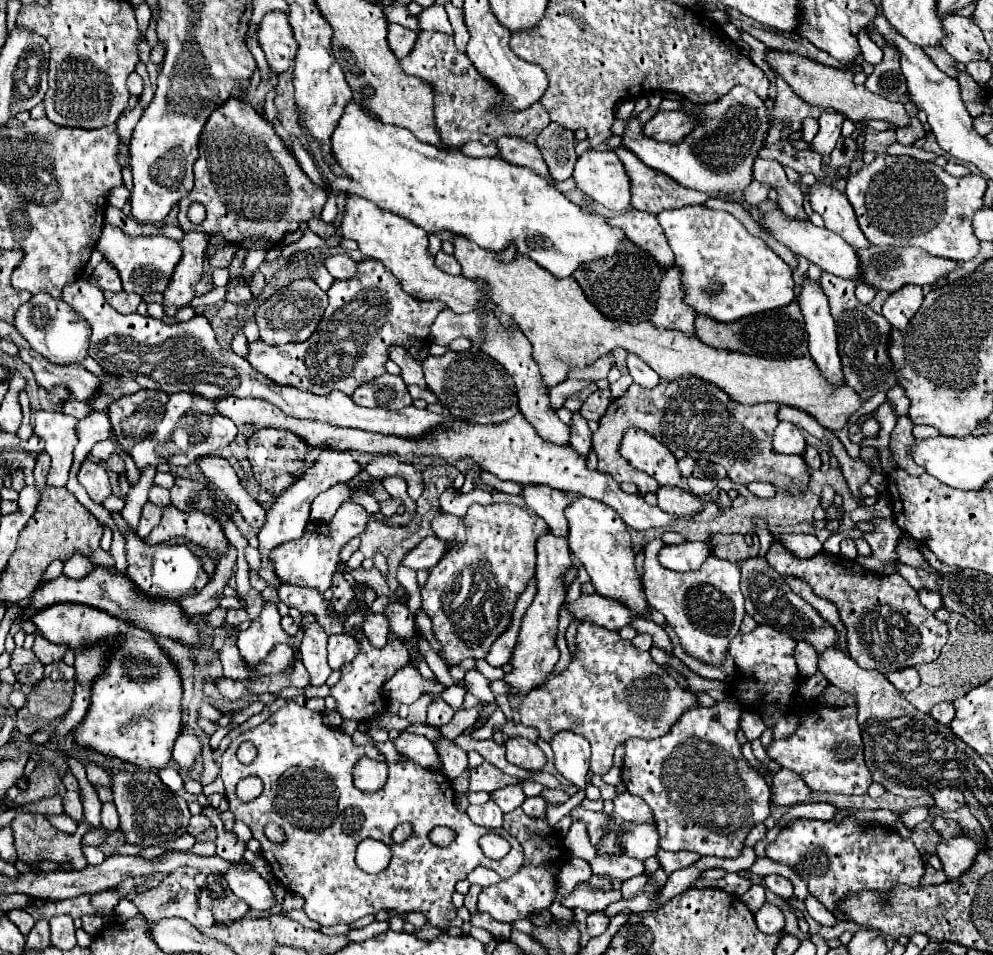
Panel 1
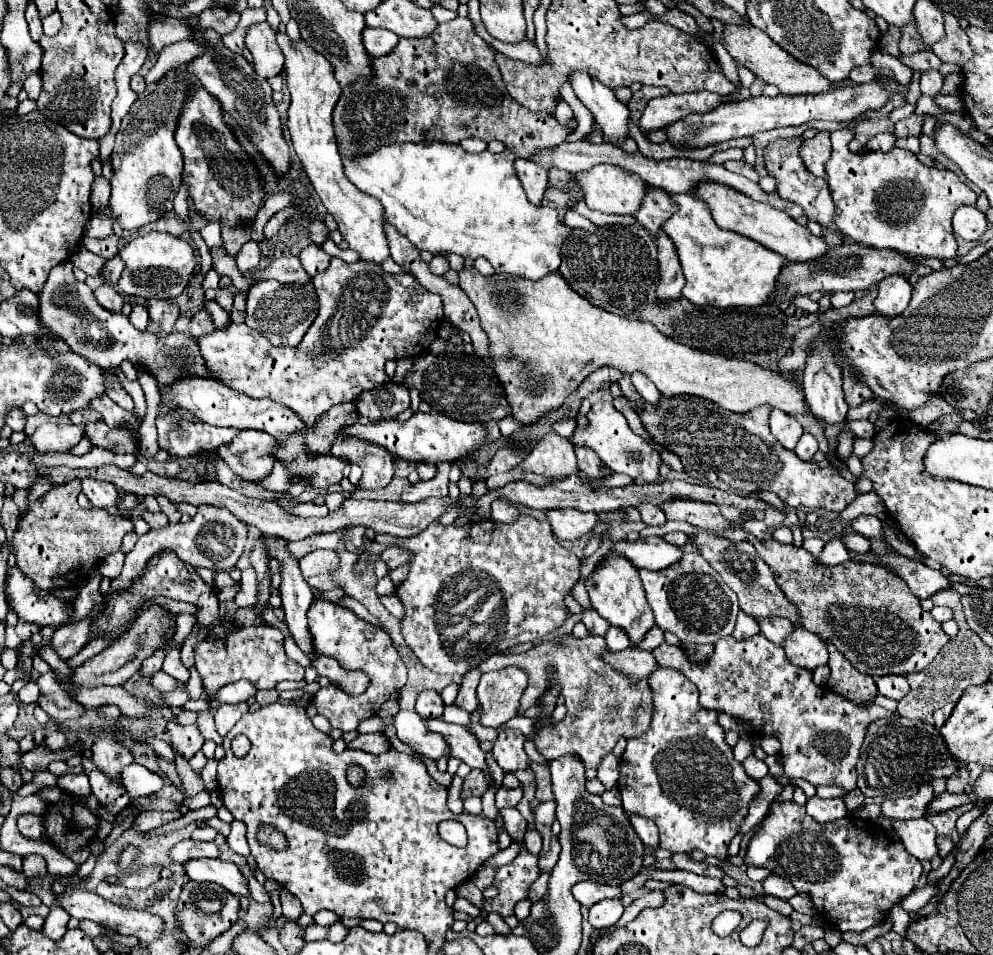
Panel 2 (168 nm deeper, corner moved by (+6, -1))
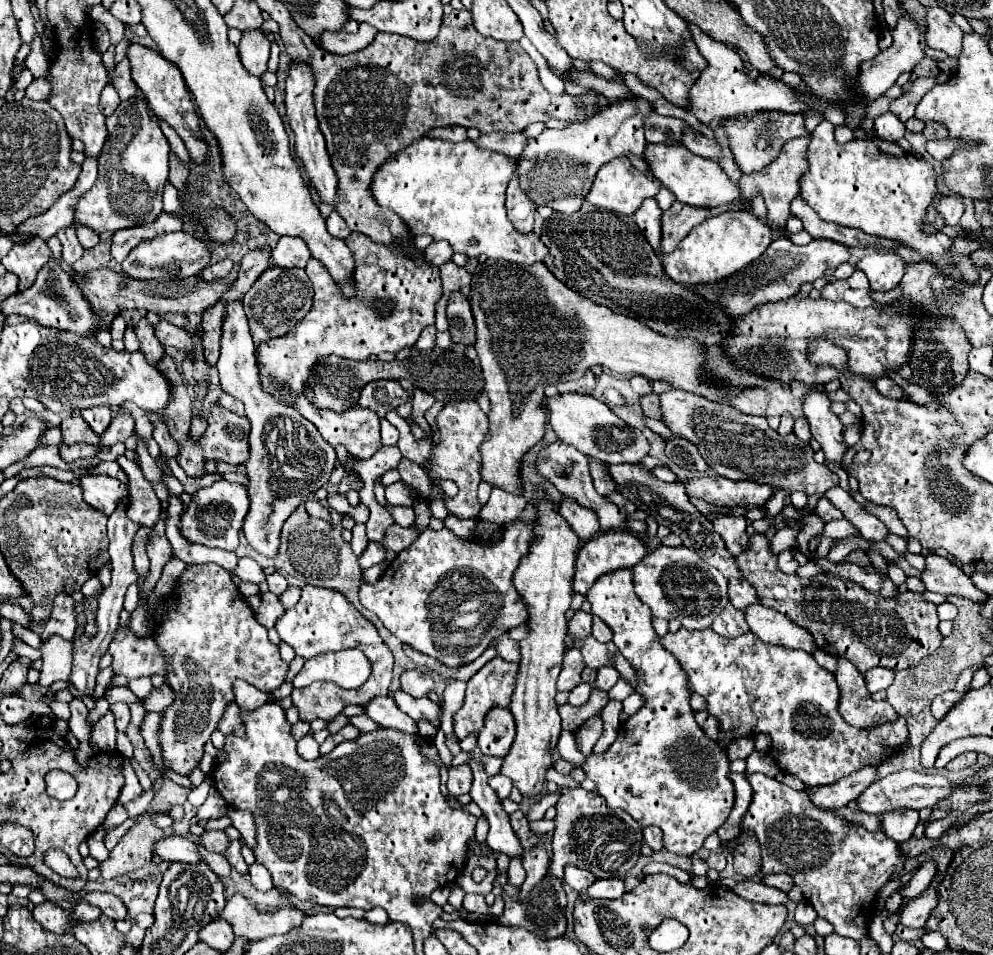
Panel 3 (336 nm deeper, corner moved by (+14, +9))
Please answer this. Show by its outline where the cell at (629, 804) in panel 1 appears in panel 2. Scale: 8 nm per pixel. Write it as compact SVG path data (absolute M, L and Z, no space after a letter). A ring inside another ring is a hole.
M631 815L631 825L635 827L637 835L641 837L641 841L651 849L651 851L657 851L659 849L659 831L657 831L657 825L645 817L639 817L639 815Z

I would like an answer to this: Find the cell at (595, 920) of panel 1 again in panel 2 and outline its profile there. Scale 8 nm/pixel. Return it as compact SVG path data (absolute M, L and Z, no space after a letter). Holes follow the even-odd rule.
M617 897L617 899L603 899L601 903L595 903L591 909L589 909L589 923L595 927L595 929L607 929L611 925L615 925L621 915L623 915L623 899Z

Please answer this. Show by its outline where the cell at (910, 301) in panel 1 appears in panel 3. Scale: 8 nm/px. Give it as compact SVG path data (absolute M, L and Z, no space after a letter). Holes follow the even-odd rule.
M873 253L857 263L869 279L871 291L891 291L905 273L905 261L897 253Z

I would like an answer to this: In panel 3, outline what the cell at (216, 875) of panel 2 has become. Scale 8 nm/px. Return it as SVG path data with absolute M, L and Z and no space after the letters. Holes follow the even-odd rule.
M165 837L155 845L155 855L167 863L203 863L197 843L187 837Z

